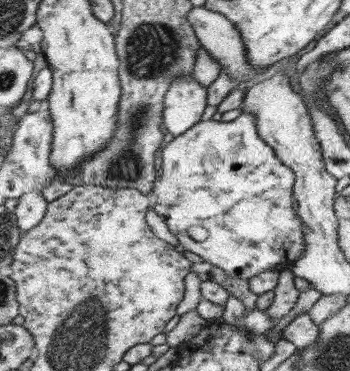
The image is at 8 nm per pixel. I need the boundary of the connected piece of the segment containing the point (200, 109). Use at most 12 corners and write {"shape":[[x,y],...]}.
{"shape":[[176,78],[163,98],[163,122],[177,137],[202,121],[207,90]]}

